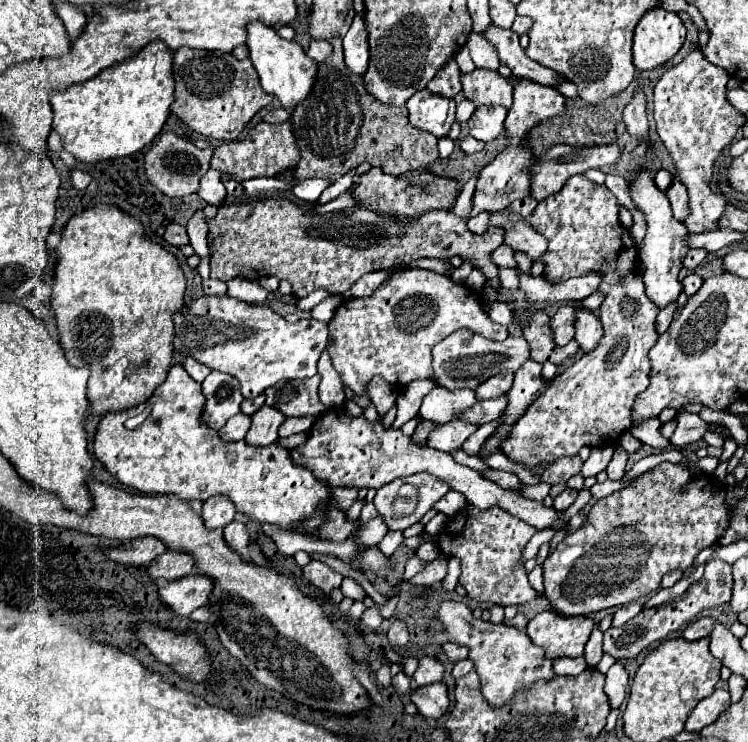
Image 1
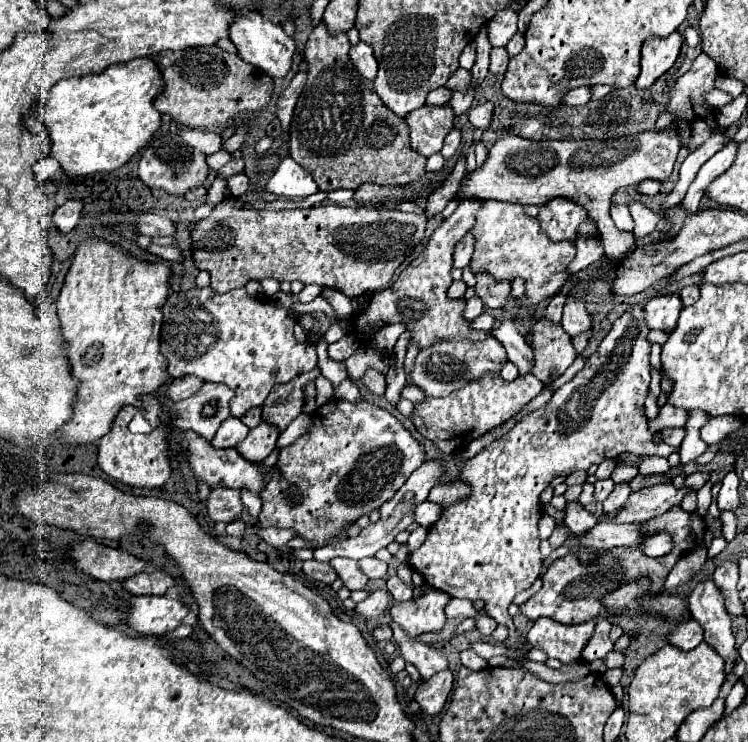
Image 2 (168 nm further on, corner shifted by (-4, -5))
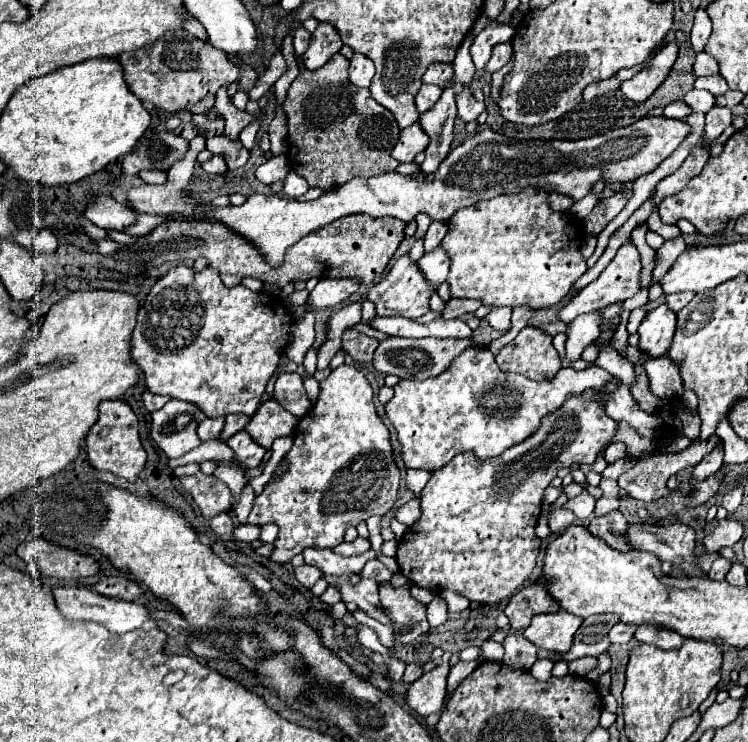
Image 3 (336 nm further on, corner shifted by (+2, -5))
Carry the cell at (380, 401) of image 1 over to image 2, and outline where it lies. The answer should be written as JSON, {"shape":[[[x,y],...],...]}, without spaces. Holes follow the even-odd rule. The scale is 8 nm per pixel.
{"shape":[[[367,371],[361,379],[363,387],[375,395],[375,397],[383,397],[385,395],[385,389],[387,389],[387,383],[385,383],[385,375],[381,375],[379,371]]]}

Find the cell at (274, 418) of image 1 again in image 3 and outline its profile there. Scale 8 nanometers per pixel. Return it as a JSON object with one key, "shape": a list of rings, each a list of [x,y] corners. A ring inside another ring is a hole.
{"shape":[[[241,431],[233,437],[227,439],[227,445],[233,449],[233,455],[235,455],[235,461],[239,465],[243,465],[245,469],[251,469],[251,467],[257,467],[261,461],[263,461],[263,455],[265,455],[265,449],[261,449],[261,445],[257,445],[249,433]]]}

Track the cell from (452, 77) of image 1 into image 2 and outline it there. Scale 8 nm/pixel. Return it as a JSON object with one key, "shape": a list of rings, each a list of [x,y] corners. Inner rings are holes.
{"shape":[[[439,87],[439,89],[433,89],[429,95],[427,95],[427,105],[445,105],[449,99],[451,99],[453,91],[447,89],[447,87]]]}

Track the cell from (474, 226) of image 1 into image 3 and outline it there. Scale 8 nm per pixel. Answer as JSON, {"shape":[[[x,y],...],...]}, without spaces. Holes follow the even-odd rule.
{"shape":[[[437,247],[429,253],[425,253],[419,261],[417,261],[419,271],[423,273],[423,277],[429,281],[431,289],[437,291],[439,285],[445,281],[447,273],[449,273],[449,257],[445,257],[443,249]]]}

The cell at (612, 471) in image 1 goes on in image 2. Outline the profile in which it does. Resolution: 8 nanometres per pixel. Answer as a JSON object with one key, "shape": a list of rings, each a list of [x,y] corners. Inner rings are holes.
{"shape":[[[623,481],[623,483],[615,483],[615,489],[613,489],[613,491],[609,493],[609,497],[603,501],[603,511],[609,513],[609,515],[615,515],[615,513],[625,505],[629,493],[631,493],[629,483],[625,483],[625,481]]]}

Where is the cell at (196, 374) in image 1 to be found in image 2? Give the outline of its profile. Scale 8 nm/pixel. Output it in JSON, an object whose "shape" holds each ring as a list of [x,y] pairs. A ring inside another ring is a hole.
{"shape":[[[179,377],[179,379],[173,379],[171,385],[169,385],[169,397],[171,401],[181,401],[181,399],[187,399],[191,397],[199,387],[203,385],[203,381],[199,377]]]}

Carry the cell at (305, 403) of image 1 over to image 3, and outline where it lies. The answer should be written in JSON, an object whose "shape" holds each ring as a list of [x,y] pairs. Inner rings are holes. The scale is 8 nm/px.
{"shape":[[[269,399],[263,405],[259,405],[257,413],[245,425],[245,431],[253,437],[253,441],[257,441],[261,447],[269,451],[273,441],[277,437],[291,435],[295,425],[297,425],[297,419],[279,403],[275,403],[275,399]]]}

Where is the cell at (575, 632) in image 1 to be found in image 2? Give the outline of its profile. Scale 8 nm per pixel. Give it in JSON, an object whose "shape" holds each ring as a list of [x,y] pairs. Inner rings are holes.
{"shape":[[[537,619],[527,633],[527,643],[545,651],[547,657],[559,659],[561,663],[573,663],[581,659],[583,649],[593,637],[595,623],[583,625],[561,625],[549,619]]]}

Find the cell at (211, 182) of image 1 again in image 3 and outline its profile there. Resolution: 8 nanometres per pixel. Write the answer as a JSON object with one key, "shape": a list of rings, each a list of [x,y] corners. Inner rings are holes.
{"shape":[[[156,169],[141,171],[138,173],[138,176],[148,184],[163,184],[167,180],[166,172]]]}

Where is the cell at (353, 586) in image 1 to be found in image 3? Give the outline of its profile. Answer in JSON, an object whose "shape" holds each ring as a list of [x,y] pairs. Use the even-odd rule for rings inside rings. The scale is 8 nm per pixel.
{"shape":[[[305,549],[303,557],[305,557],[305,563],[321,569],[323,575],[335,575],[335,577],[347,575],[349,577],[353,573],[361,573],[363,565],[377,556],[373,549],[361,555],[351,555],[351,557],[343,557],[335,553],[333,549]]]}

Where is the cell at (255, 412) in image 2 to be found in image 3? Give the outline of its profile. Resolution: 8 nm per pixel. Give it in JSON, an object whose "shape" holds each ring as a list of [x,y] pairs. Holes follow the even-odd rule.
{"shape":[[[227,415],[225,417],[225,427],[221,431],[221,439],[229,439],[231,435],[239,433],[247,425],[249,417],[247,415]]]}

